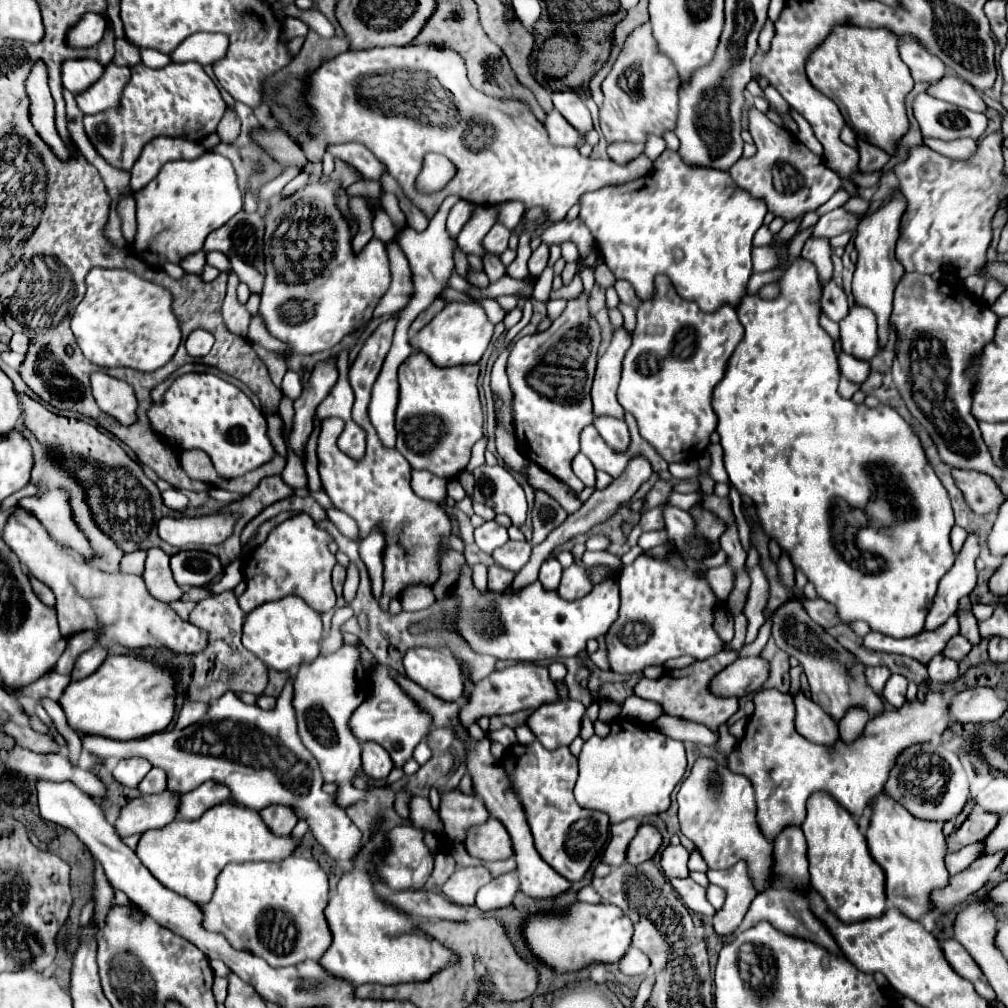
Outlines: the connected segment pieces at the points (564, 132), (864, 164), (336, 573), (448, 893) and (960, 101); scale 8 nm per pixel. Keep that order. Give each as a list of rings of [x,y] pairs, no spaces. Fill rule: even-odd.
[[[557,109],[547,113],[545,127],[549,131],[551,143],[555,143],[555,145],[573,145],[573,147],[577,147],[577,145],[581,145],[585,141],[589,145],[597,145],[599,143],[599,133],[595,129],[591,129],[587,133],[579,133]]]
[[[859,139],[859,171],[861,173],[873,173],[873,171],[881,171],[883,165],[889,161],[889,155],[873,145],[869,145],[867,141]]]
[[[337,563],[337,565],[335,565],[335,569],[333,569],[333,589],[335,589],[337,597],[341,597],[343,581],[345,581],[345,567],[341,567],[341,565]]]
[[[457,867],[455,873],[441,887],[443,895],[457,905],[473,905],[475,893],[493,877],[487,867]]]
[[[945,75],[941,81],[929,85],[927,93],[931,97],[937,97],[941,101],[947,101],[947,103],[953,103],[959,107],[965,107],[969,111],[979,111],[979,113],[987,111],[987,105],[983,103],[981,95],[975,89],[971,89],[971,85],[961,81],[957,75]]]

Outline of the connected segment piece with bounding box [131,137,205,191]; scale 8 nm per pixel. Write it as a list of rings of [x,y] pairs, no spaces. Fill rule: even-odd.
[[[155,137],[145,147],[141,157],[131,169],[131,187],[133,191],[143,189],[161,169],[163,163],[171,159],[195,159],[205,151],[201,143],[191,143],[177,137]]]

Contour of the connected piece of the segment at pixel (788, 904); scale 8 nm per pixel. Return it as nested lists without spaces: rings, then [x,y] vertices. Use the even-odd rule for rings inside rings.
[[[787,825],[779,835],[775,835],[775,871],[777,871],[777,881],[769,885],[769,889],[761,895],[757,895],[741,923],[741,927],[736,930],[735,934],[753,925],[757,925],[759,921],[769,921],[771,925],[775,925],[775,929],[787,933],[787,935],[795,935],[801,939],[809,939],[829,951],[833,951],[835,955],[839,953],[837,943],[833,941],[833,937],[829,935],[829,931],[825,929],[825,925],[821,925],[821,921],[815,921],[813,913],[807,909],[807,899],[803,899],[801,889],[807,887],[809,883],[809,871],[807,871],[807,845],[805,845],[805,837],[799,825]]]

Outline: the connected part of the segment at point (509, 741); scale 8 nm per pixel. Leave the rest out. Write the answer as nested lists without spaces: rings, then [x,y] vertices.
[[[503,727],[503,729],[499,729],[499,731],[495,731],[495,733],[491,733],[489,735],[493,741],[499,741],[503,747],[509,747],[509,745],[513,745],[513,743],[517,743],[517,737],[515,737],[515,731],[513,729],[509,729],[509,727]]]

